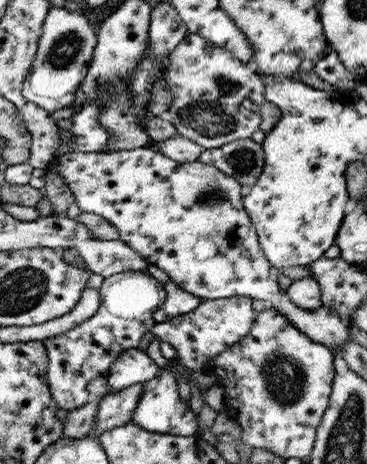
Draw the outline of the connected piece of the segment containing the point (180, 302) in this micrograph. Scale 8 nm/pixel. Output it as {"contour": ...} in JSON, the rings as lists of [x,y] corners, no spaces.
{"contour":[[[150,265],[144,272],[163,283],[163,288],[167,291],[167,301],[153,315],[156,324],[171,321],[177,315],[190,313],[201,304],[201,298],[178,287],[159,267]]]}

